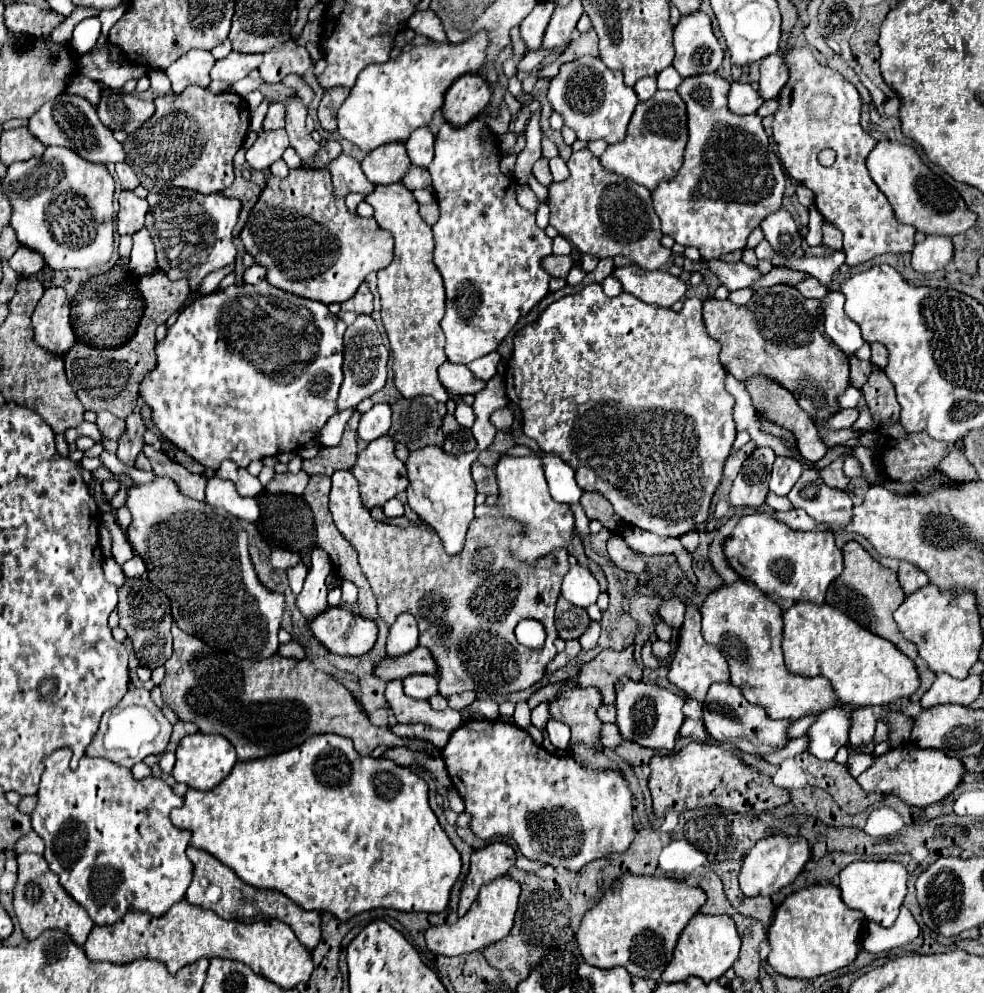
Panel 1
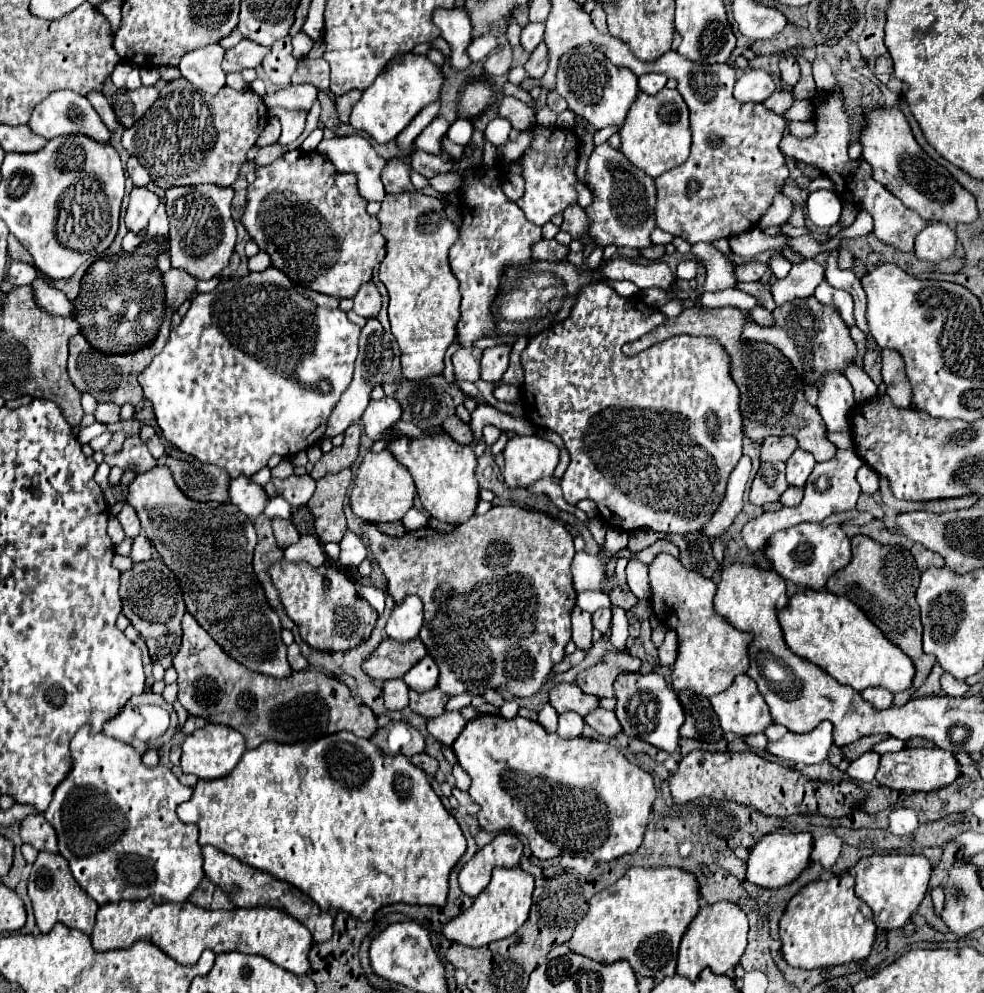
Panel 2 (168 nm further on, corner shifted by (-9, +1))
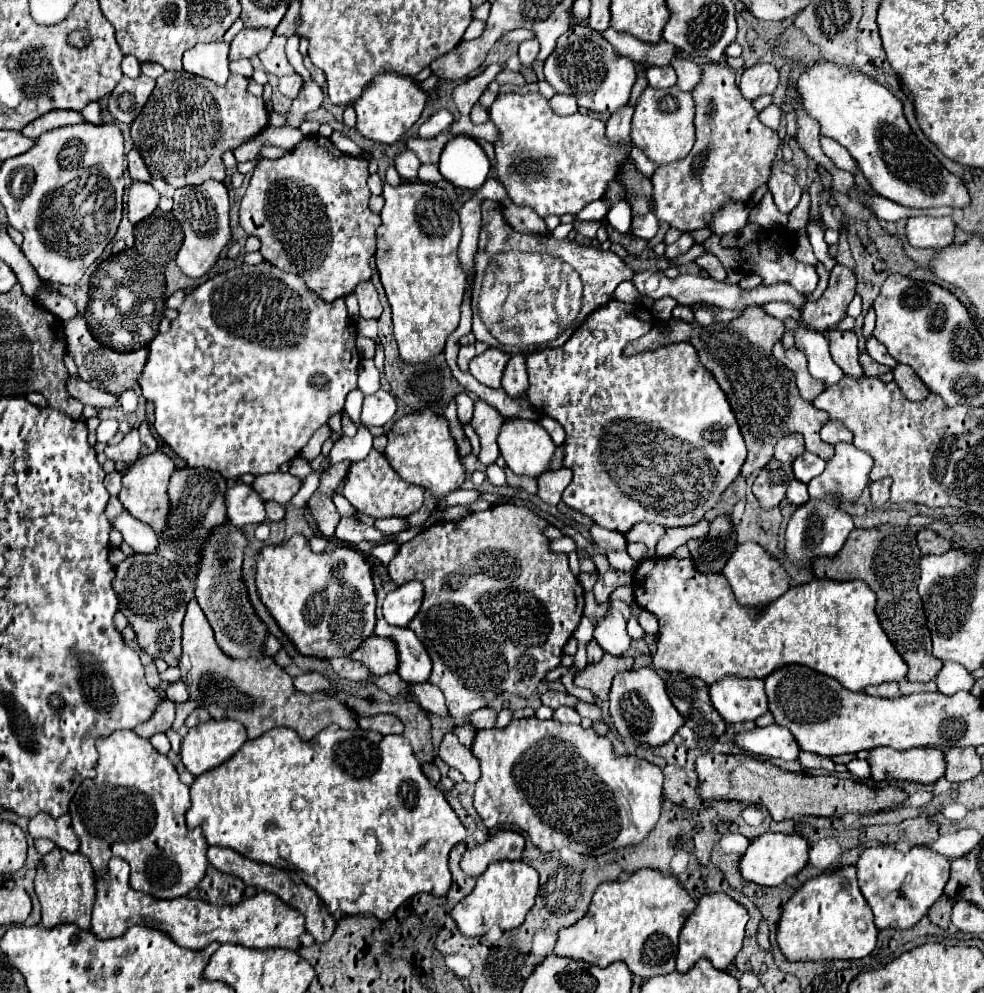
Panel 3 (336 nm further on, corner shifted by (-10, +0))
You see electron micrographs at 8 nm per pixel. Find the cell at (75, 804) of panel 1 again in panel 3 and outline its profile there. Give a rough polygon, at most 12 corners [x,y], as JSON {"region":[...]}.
{"region":[[132,730],[98,738],[68,806],[96,880],[160,900],[204,878],[190,788]]}

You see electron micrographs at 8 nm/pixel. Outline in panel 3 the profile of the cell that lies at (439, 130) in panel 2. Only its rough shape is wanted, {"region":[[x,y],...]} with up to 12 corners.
{"region":[[438,110],[420,126],[424,140],[446,132],[454,122],[448,110]]}

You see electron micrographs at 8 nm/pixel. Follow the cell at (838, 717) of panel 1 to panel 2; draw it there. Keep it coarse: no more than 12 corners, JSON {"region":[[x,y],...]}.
{"region":[[833,725],[787,733],[767,753],[793,763],[821,763],[833,745]]}

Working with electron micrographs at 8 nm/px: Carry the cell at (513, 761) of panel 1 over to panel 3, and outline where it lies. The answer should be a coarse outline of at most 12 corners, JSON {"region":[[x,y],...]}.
{"region":[[592,728],[476,730],[474,808],[542,852],[640,844],[664,774]]}

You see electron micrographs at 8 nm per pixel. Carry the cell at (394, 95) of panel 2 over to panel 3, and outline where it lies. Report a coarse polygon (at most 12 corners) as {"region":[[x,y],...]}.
{"region":[[396,72],[354,102],[362,136],[394,144],[422,114],[426,92]]}

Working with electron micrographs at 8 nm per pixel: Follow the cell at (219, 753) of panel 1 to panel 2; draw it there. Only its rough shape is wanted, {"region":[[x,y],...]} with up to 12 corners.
{"region":[[233,727],[193,731],[181,745],[181,769],[219,779],[245,753]]}

